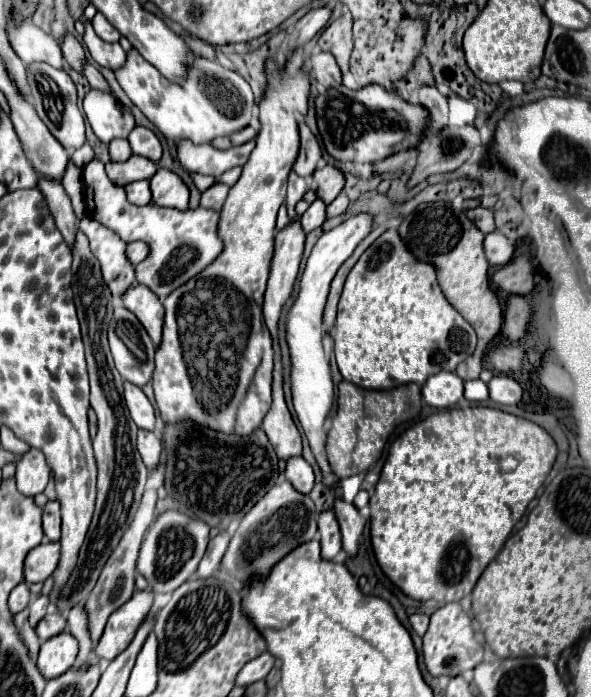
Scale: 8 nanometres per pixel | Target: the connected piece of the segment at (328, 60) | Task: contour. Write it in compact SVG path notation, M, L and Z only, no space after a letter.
M320 52L320 54L312 56L312 68L314 68L314 78L324 88L332 88L342 82L342 72L340 72L334 56L328 52Z

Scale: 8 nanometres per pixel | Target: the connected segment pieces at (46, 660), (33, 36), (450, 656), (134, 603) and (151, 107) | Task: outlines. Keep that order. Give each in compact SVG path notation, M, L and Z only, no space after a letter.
M62 632L40 646L38 668L46 680L64 674L76 660L78 640L70 632Z
M10 18L8 20L8 34L10 34L10 44L14 52L20 56L24 64L34 64L34 62L46 62L54 68L64 68L64 56L60 42L54 40L50 34L40 30L38 26L30 24L28 20L20 18Z
M460 602L446 604L438 608L432 618L430 626L424 634L424 662L426 668L432 676L460 676L468 670L474 670L476 664L484 660L484 644L476 640L474 648L474 626L472 626L472 616L462 610Z
M136 588L132 592L130 600L124 602L116 612L112 612L112 616L108 618L106 630L104 630L98 646L94 648L94 654L100 660L112 662L120 652L124 652L124 648L128 648L138 626L150 612L152 600L154 600L152 592Z
M136 50L128 52L126 64L116 70L116 78L132 104L138 106L168 140L192 140L194 144L212 142L218 136L228 136L246 128L252 118L254 94L248 82L238 72L226 70L208 58L198 58L194 62L186 88L164 80Z

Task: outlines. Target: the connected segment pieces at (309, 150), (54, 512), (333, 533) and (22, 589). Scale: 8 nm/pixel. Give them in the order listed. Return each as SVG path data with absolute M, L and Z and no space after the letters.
M300 122L300 154L296 158L294 172L302 178L310 178L312 172L318 168L320 158L322 158L322 148L316 136L304 122Z
M50 500L44 506L44 534L50 540L60 540L60 502Z
M332 510L320 512L318 532L320 532L320 544L322 544L322 558L334 560L338 556L338 552L342 550L342 536L340 536L340 526L338 526L336 514Z
M20 582L12 592L10 592L10 598L8 598L8 604L10 604L10 610L12 614L24 610L30 602L30 592L28 592L28 584L26 582Z

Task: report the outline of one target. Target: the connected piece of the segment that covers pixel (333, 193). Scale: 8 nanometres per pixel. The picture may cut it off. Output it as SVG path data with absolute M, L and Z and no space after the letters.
M326 164L326 166L322 166L322 168L318 168L314 172L310 188L318 194L320 200L324 200L326 204L330 204L342 192L344 184L346 184L344 174L336 166Z

